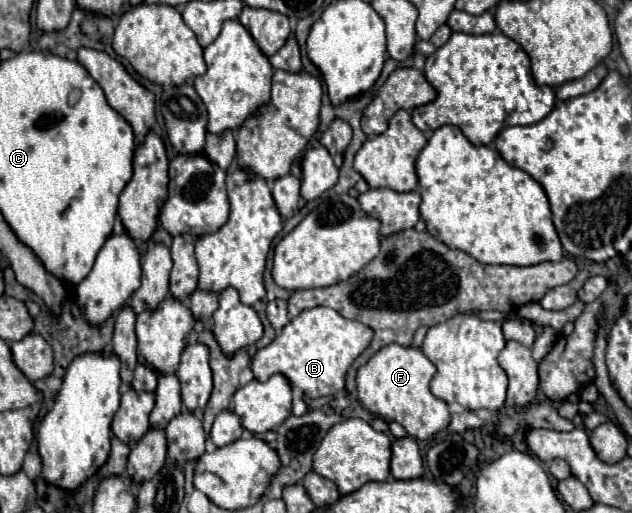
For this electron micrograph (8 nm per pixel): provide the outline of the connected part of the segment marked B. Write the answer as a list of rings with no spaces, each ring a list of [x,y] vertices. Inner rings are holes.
[[[331,307],[305,309],[293,321],[289,321],[281,329],[281,333],[277,333],[275,339],[267,347],[257,349],[257,353],[251,359],[251,371],[253,371],[257,381],[267,381],[271,375],[281,373],[281,375],[285,375],[291,381],[293,387],[299,387],[307,397],[335,395],[335,393],[345,389],[345,373],[347,373],[349,365],[353,363],[353,359],[367,349],[371,337],[373,337],[373,333],[371,333],[371,329],[367,329],[367,325],[363,325],[359,321],[345,319],[343,315],[339,315]]]

